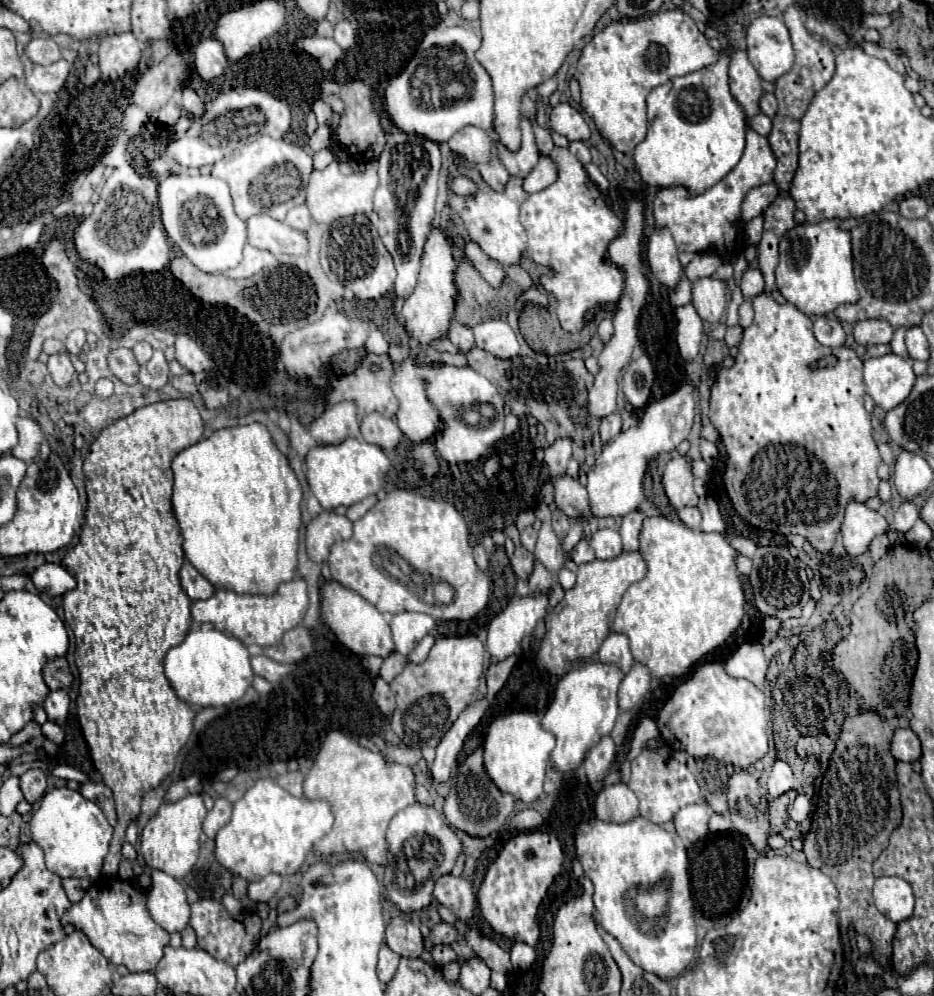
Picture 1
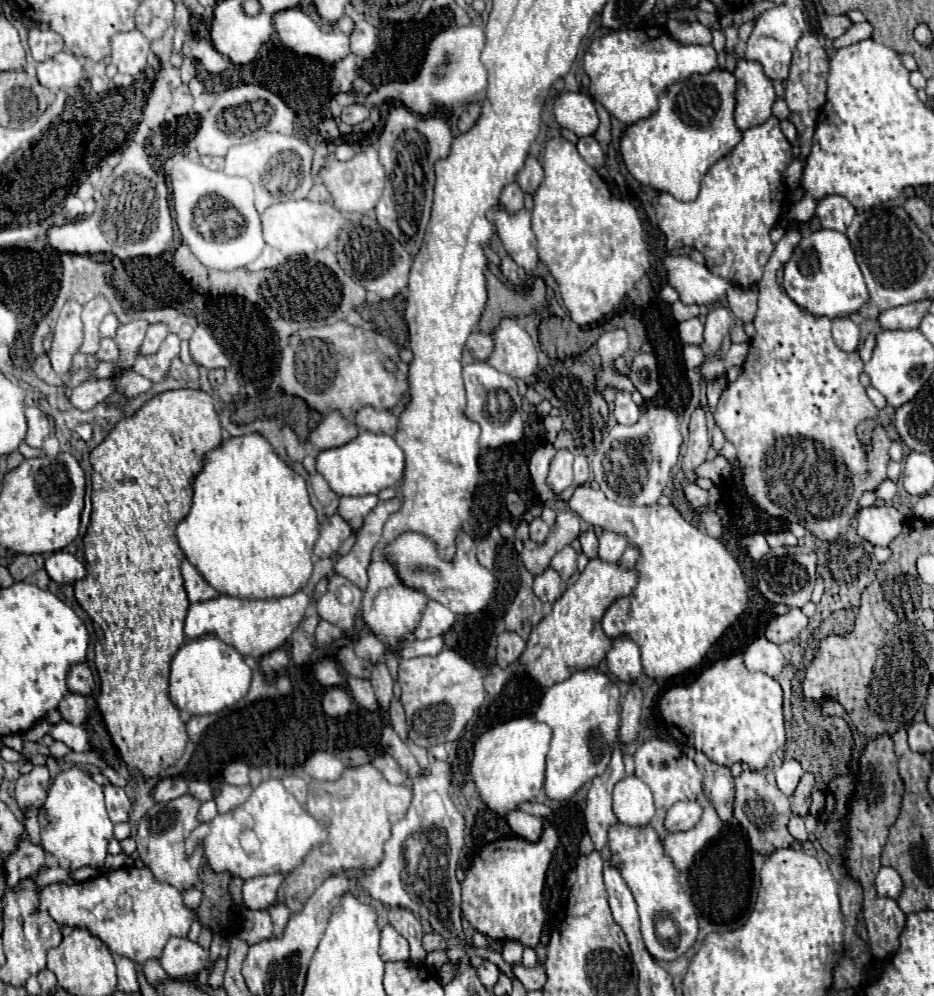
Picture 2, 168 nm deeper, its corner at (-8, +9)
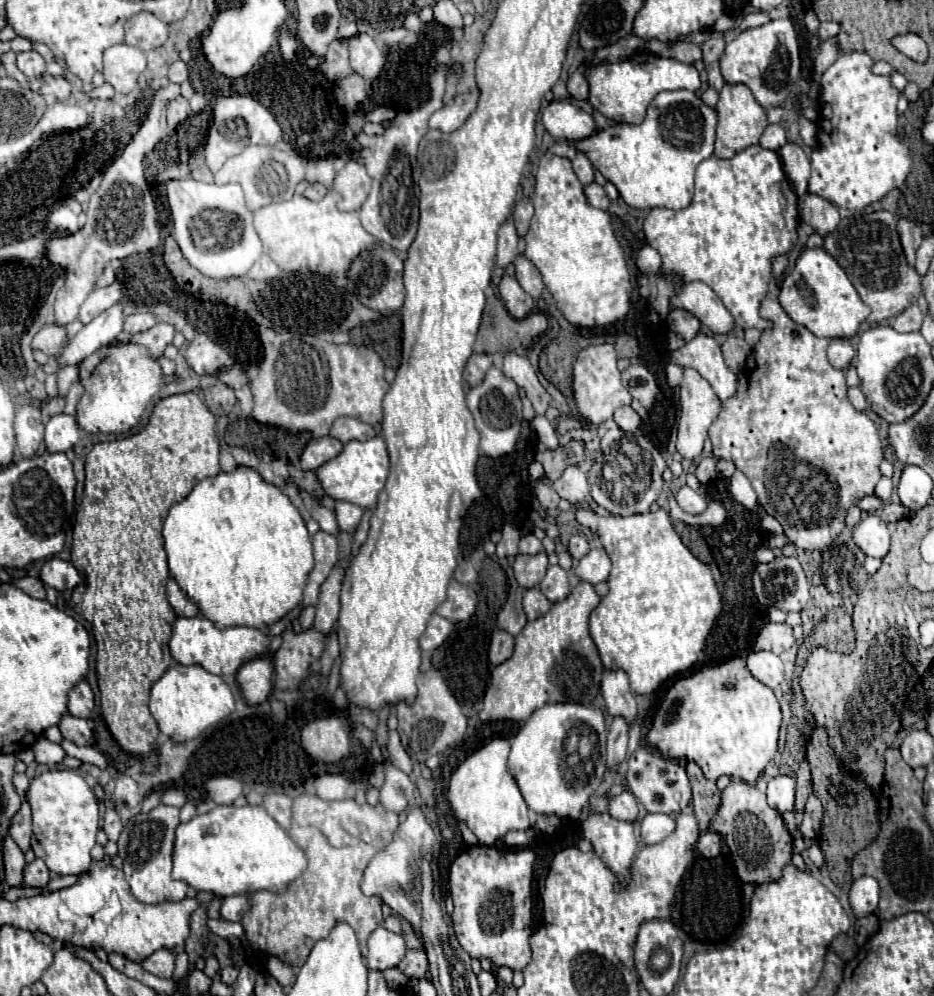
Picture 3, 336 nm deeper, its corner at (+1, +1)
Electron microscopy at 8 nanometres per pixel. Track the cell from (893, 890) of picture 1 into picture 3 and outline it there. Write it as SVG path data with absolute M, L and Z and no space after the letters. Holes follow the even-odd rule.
M861 876L853 882L849 890L849 902L857 916L867 916L877 910L877 902L881 896L881 888L875 878Z

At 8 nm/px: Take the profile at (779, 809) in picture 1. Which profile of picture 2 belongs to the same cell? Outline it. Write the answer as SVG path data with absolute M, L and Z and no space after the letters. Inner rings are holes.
M806 772L806 774L800 778L800 784L798 784L794 796L790 798L790 802L792 802L792 812L794 812L794 814L798 814L798 816L806 816L806 814L808 814L812 790L814 790L814 774Z

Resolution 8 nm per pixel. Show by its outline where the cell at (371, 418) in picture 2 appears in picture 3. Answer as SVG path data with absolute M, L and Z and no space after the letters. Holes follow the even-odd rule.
M337 418L331 426L331 432L329 432L331 438L337 438L341 440L343 444L351 442L351 440L369 440L369 438L375 438L377 432L371 424L365 424L357 418Z

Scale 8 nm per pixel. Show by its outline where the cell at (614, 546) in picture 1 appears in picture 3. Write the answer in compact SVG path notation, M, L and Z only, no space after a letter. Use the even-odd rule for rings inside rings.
M593 548L587 556L583 556L579 566L575 568L575 574L589 584L607 580L609 572L611 572L611 558L605 550L597 550L597 548Z

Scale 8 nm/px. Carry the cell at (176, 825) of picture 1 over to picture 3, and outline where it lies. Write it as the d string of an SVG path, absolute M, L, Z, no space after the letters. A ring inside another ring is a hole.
M159 804L147 814L133 816L117 844L119 856L123 858L123 872L125 880L131 886L131 892L141 902L161 902L161 900L183 900L187 896L189 886L185 882L171 880L171 866L173 866L173 848L175 848L175 830L179 826L179 810L173 806Z

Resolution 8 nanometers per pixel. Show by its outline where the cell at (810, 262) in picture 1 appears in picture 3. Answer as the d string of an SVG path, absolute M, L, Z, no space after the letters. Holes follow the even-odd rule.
M805 248L789 276L783 278L779 302L787 316L819 338L853 338L867 318L869 308L859 298L843 268L825 248Z

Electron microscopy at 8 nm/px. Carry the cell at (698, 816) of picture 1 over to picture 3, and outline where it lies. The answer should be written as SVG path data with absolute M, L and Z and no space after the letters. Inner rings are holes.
M647 814L641 820L641 838L645 844L657 844L675 830L675 818L671 814Z

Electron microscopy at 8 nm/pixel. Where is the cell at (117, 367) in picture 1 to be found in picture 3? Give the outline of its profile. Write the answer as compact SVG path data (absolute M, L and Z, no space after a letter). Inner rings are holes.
M133 314L129 318L125 318L125 326L123 330L129 332L129 334L137 334L137 332L143 332L147 328L151 328L157 320L151 316L151 314Z

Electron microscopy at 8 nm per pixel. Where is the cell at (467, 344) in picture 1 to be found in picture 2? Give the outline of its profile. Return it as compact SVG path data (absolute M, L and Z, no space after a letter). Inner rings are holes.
M474 332L466 342L466 350L472 354L474 360L486 360L492 354L492 344L494 344L492 336Z

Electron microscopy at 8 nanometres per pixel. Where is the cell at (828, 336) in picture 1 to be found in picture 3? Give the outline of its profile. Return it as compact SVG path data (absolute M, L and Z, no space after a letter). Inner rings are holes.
M833 338L829 342L829 348L827 348L827 356L829 356L829 362L839 368L839 370L845 370L851 362L853 362L853 356L855 356L855 350L851 346L851 342L847 338Z

